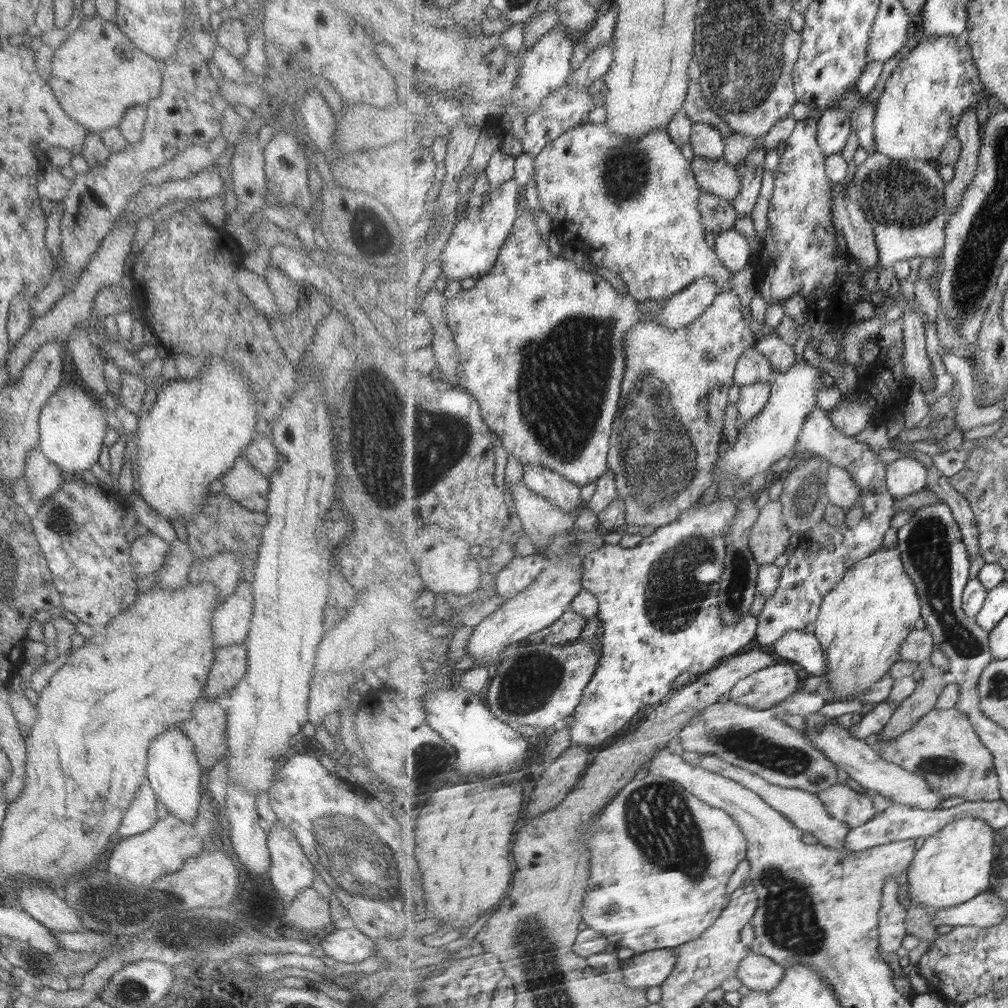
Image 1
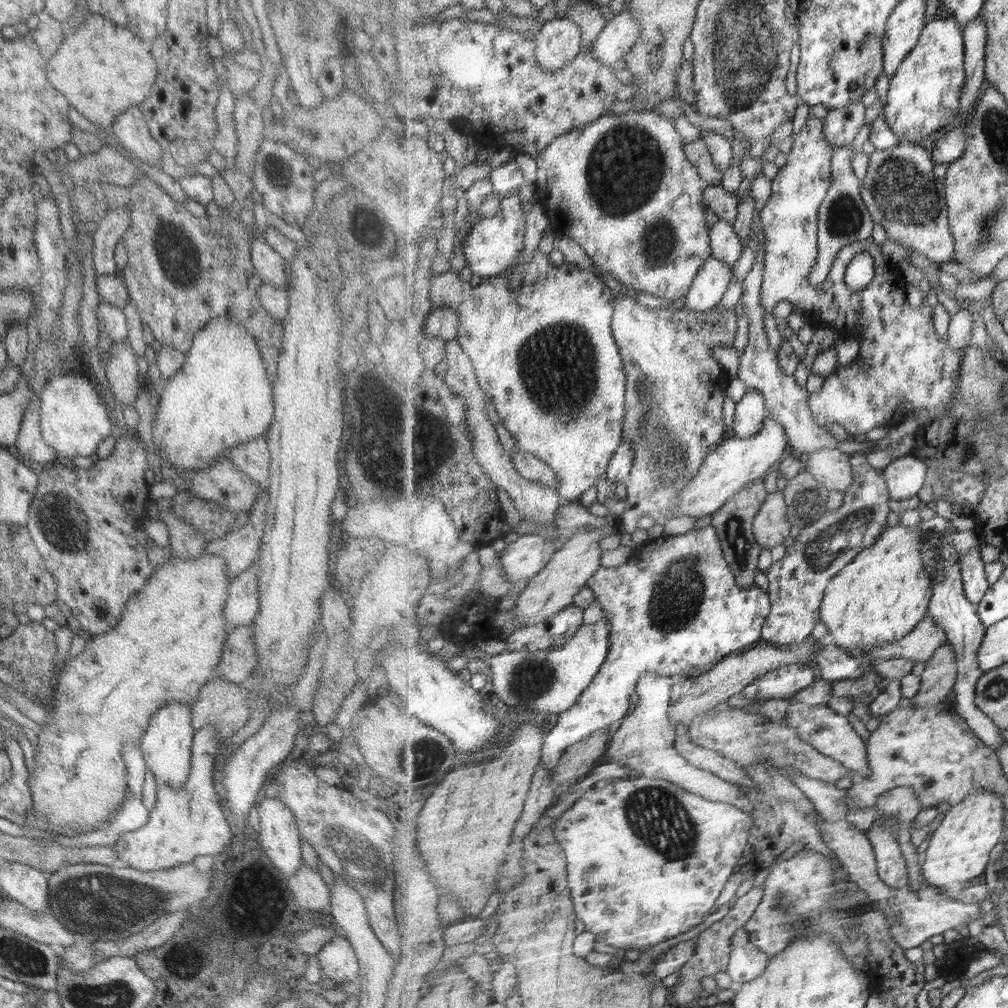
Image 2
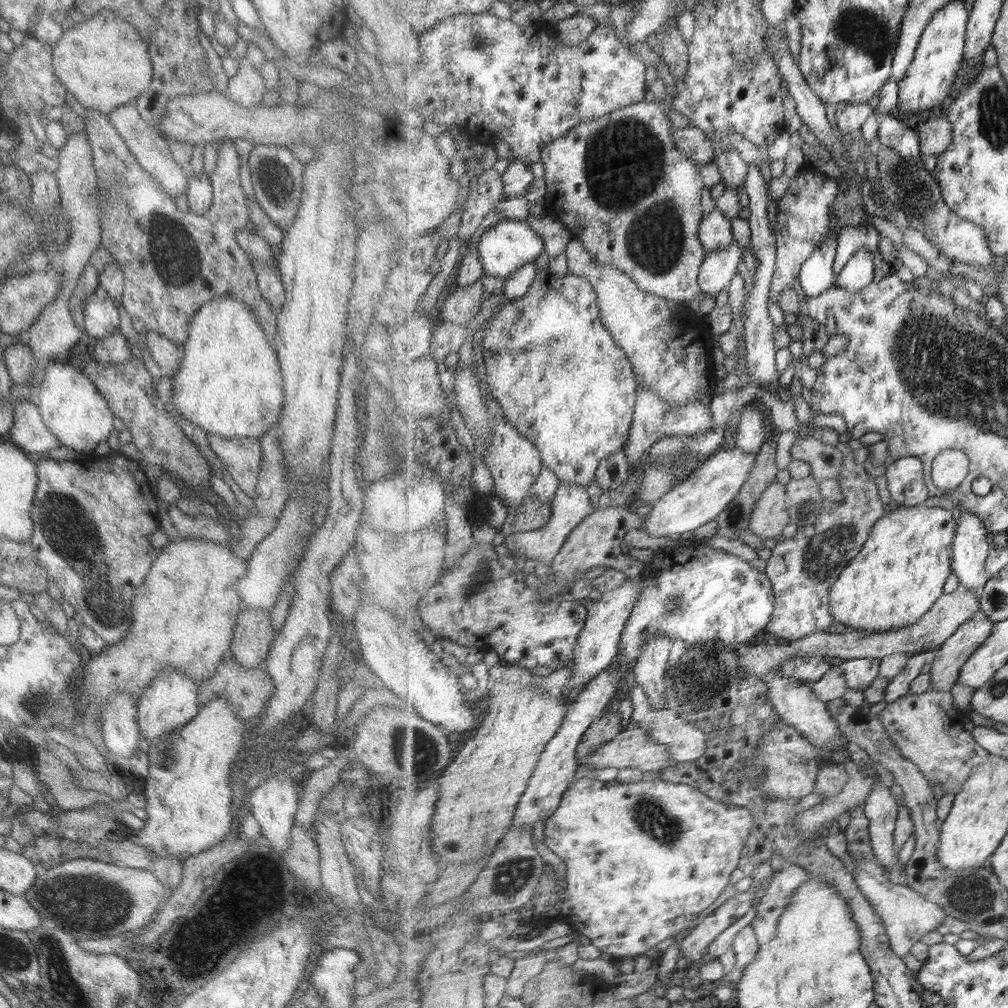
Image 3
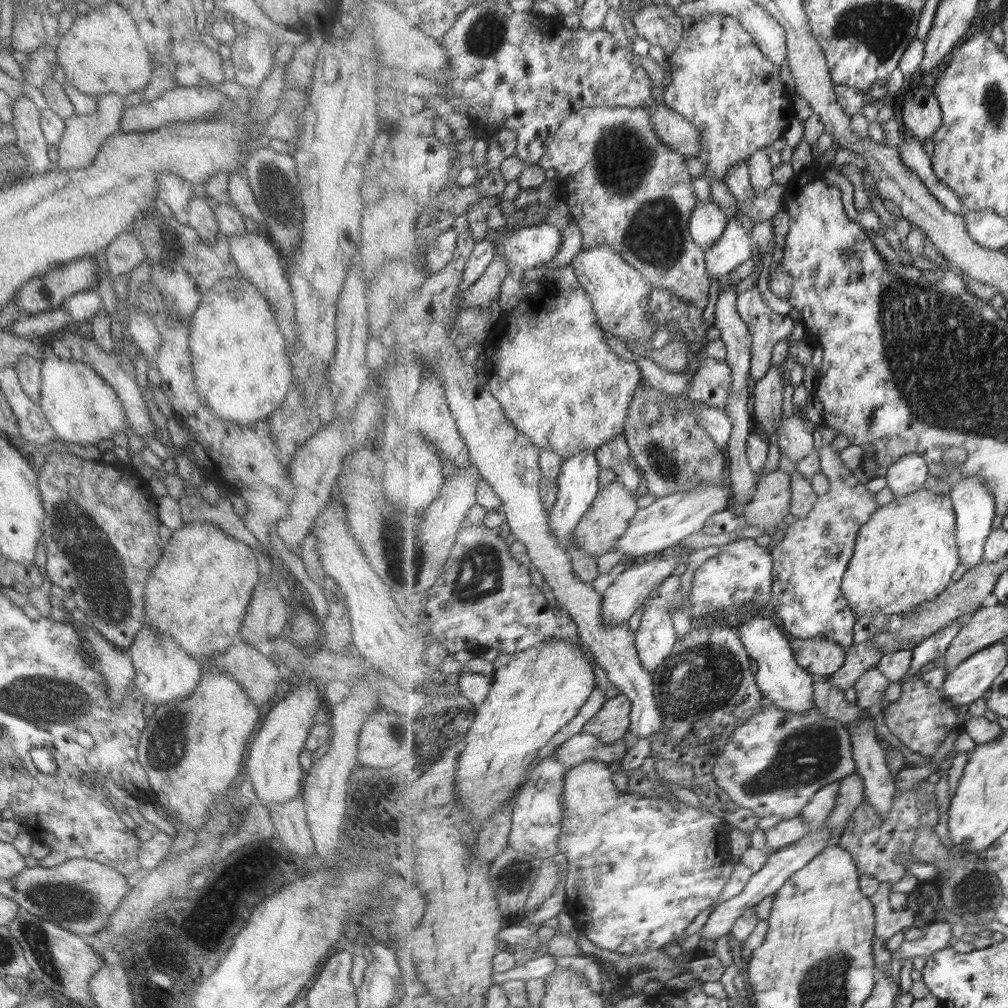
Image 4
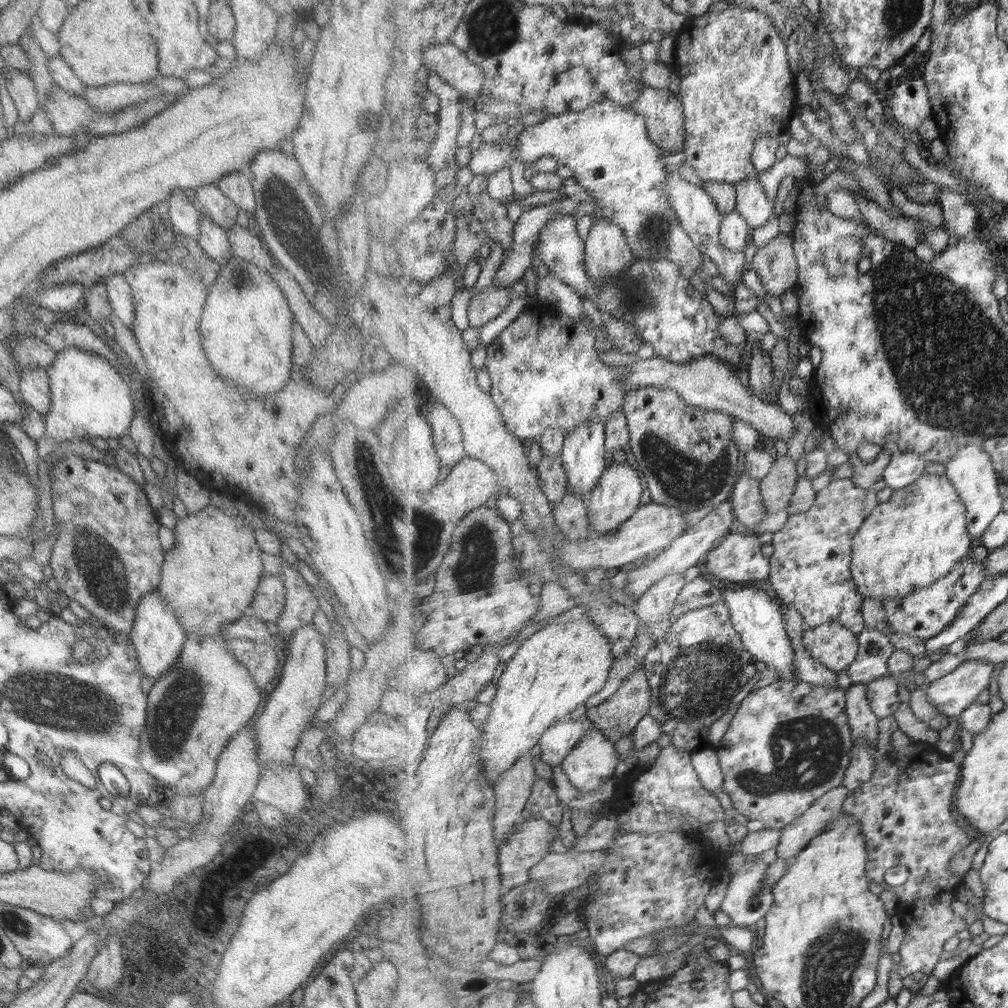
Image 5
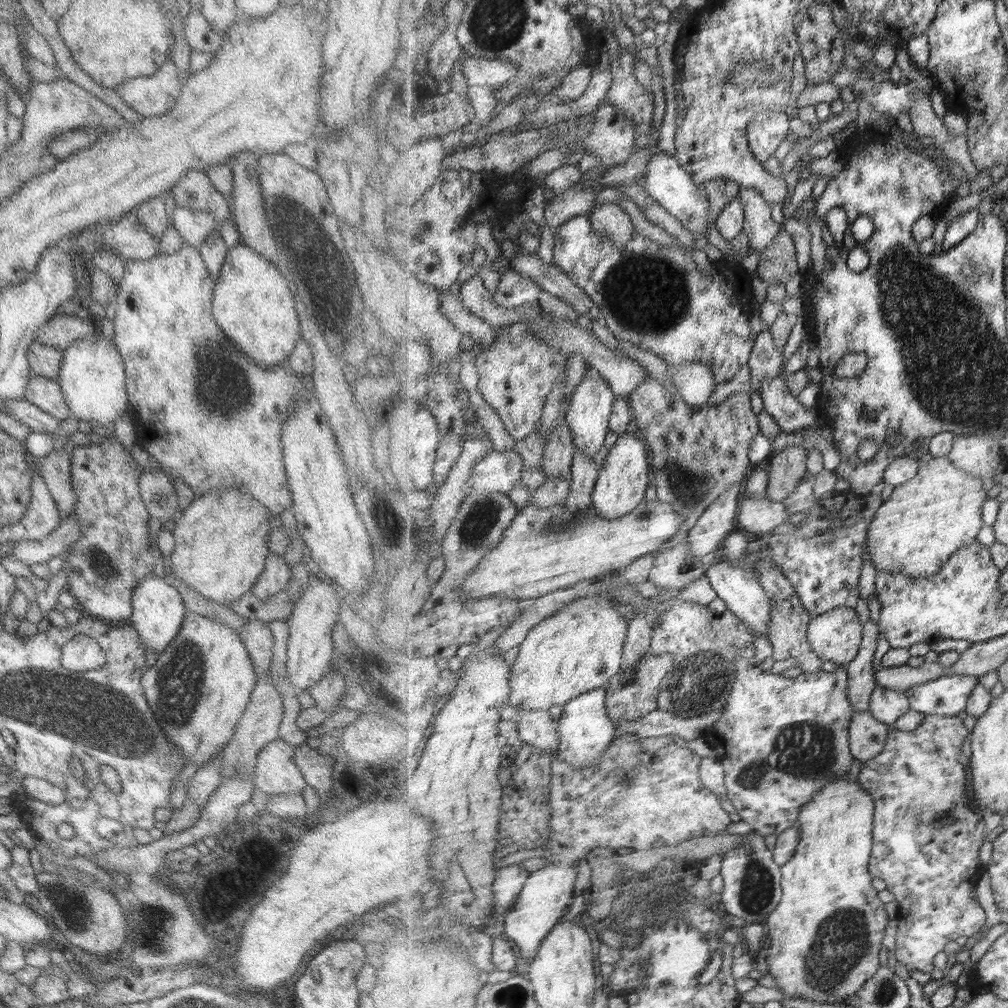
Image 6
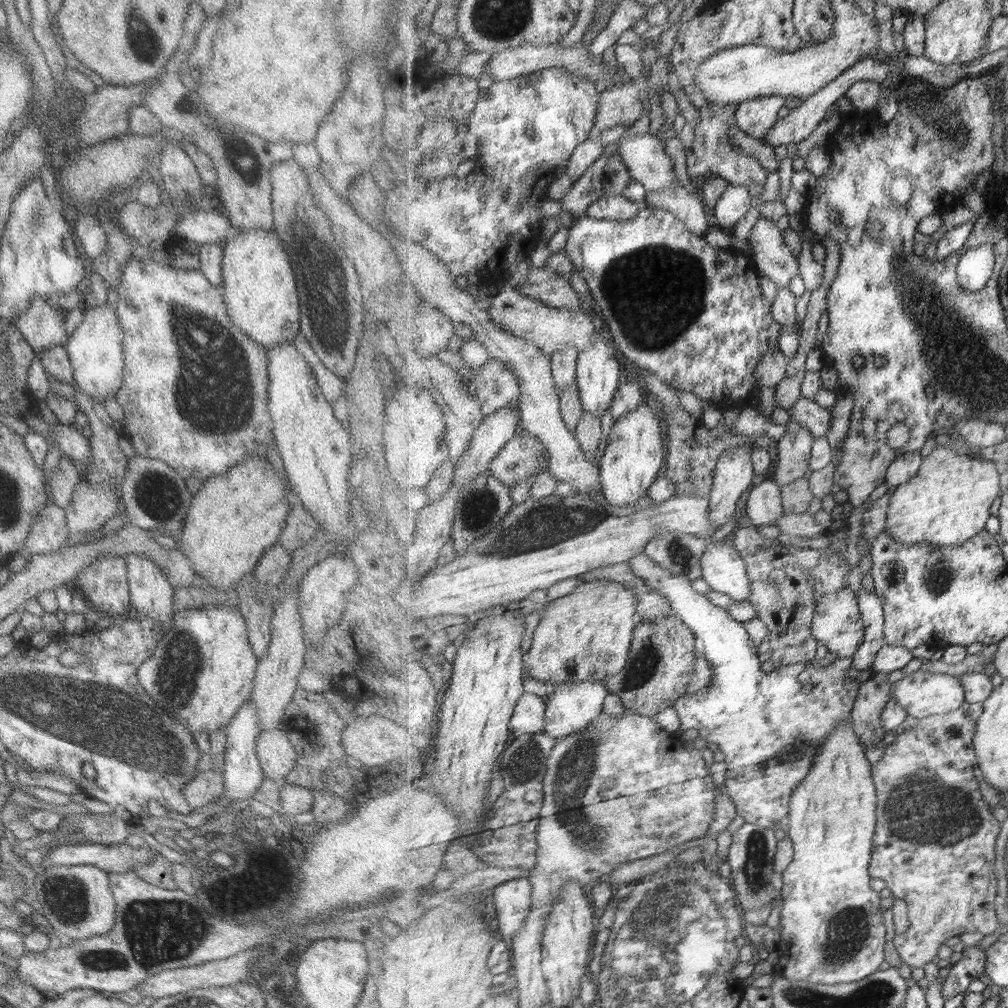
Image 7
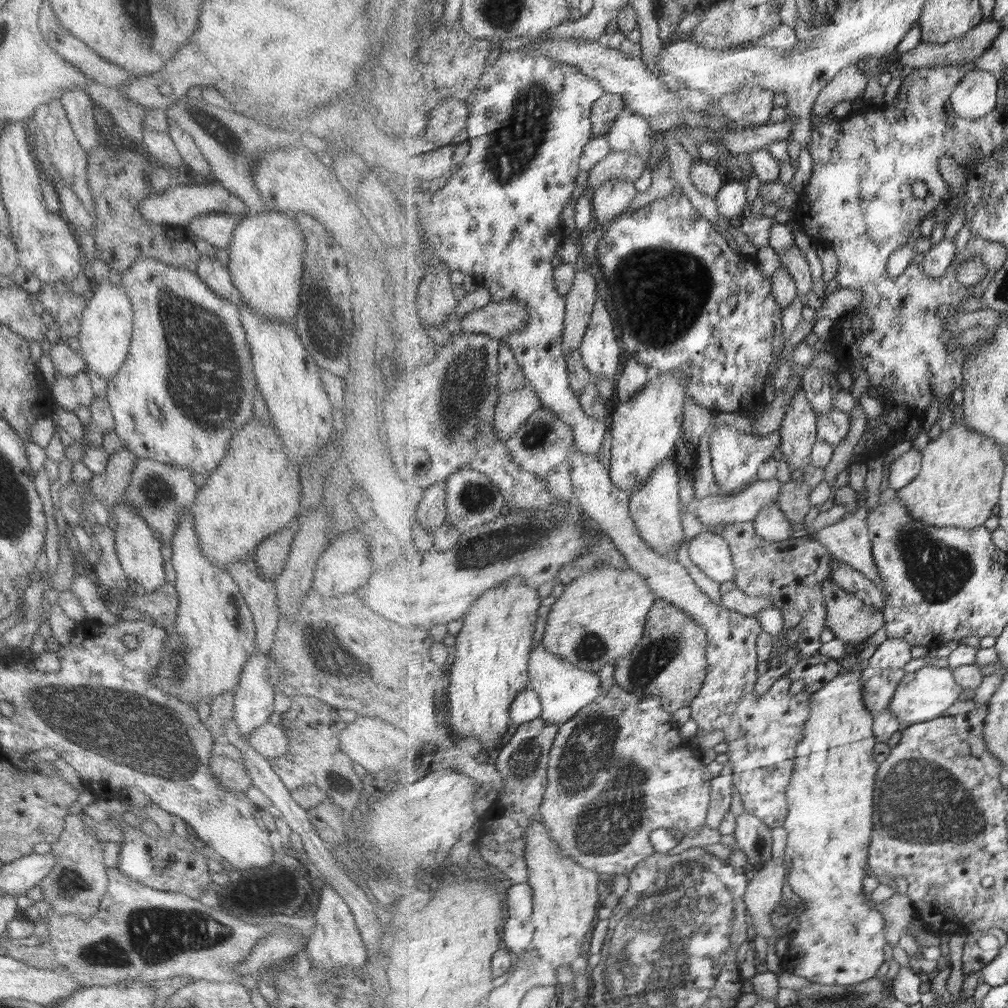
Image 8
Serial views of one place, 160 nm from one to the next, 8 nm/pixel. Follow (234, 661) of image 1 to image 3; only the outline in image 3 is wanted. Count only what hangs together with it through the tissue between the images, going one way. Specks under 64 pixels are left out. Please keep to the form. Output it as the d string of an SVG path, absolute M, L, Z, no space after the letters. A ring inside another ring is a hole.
M247 611L237 614L232 639L228 648L241 668L259 666L270 648L273 634L265 611Z

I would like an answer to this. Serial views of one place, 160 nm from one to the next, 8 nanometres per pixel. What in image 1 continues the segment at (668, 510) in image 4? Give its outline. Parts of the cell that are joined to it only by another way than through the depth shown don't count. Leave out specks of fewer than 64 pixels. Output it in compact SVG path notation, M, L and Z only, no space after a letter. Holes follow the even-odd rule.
M804 360L795 363L787 372L778 373L772 382L772 393L767 406L755 418L743 424L733 447L728 447L725 454L717 459L713 473L715 484L733 478L741 478L745 484L749 484L755 474L767 472L777 462L790 457L812 410L818 406L819 393L826 388L821 374L823 372L819 368Z

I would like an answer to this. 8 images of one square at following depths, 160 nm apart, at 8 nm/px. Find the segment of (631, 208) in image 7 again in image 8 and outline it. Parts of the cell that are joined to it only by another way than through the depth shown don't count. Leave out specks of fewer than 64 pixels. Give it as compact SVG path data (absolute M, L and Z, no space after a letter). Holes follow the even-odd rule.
M610 180L602 184L591 196L593 220L602 224L628 212L633 198L638 194L635 184L631 181Z

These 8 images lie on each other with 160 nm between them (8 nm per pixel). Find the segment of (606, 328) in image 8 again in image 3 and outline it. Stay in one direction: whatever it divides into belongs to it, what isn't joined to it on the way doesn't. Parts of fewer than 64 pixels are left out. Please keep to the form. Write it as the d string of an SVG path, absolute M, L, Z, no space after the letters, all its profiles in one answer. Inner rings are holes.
M562 483L552 501L552 517L549 519L549 523L539 531L511 534L505 539L505 547L515 555L550 564L565 546L571 532L578 528L589 515L595 513L596 506L589 498L586 489L587 487L583 487L583 485Z

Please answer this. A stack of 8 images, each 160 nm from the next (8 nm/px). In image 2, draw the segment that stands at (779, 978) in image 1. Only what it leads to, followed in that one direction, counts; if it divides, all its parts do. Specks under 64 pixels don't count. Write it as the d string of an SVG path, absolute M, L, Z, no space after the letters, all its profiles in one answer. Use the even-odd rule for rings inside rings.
M748 942L743 947L735 947L731 952L731 959L726 972L735 986L751 982L767 971L769 958L755 944Z

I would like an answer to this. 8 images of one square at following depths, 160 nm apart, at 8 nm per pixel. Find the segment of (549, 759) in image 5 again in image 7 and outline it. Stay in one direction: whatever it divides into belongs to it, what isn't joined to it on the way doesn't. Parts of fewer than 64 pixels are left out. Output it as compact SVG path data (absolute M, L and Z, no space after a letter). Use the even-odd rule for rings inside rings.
M525 693L517 703L516 712L512 716L510 725L513 735L545 732L546 708L547 703L543 697L533 693Z

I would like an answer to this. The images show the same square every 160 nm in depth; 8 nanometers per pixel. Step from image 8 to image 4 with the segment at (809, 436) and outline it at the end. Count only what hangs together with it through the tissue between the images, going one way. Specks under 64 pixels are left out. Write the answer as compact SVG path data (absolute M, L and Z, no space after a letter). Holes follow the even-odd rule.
M773 471L758 482L754 497L744 508L742 519L746 526L762 529L782 527L792 506L791 476Z

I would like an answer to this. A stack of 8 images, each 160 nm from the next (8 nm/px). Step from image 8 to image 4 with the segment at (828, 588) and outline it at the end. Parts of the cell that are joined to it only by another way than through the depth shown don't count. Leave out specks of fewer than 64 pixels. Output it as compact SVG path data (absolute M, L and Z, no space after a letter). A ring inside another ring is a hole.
M826 636L811 639L793 639L797 662L815 676L827 676L837 672L844 664L848 651L841 643Z

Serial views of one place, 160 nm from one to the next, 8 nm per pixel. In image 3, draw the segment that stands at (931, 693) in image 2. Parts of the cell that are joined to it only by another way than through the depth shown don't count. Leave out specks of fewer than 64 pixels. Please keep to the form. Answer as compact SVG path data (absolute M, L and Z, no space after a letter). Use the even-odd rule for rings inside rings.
M979 615L962 624L953 636L946 640L937 652L930 670L931 690L949 692L958 683L961 669L969 657L981 648L991 636L997 622L989 616Z

